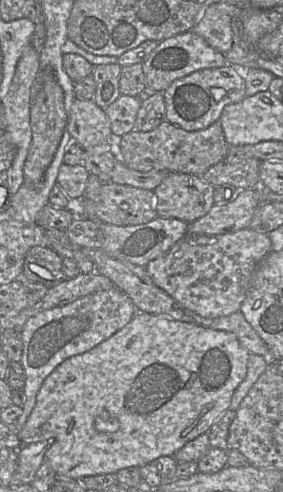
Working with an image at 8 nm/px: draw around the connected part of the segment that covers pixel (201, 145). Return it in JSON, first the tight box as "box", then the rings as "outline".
{"box":[115,120,230,175],"outline":[[[168,120],[150,131],[131,131],[116,137],[115,151],[119,158],[130,168],[142,172],[168,171],[203,175],[207,169],[228,156],[230,145],[227,143],[220,121],[209,127],[187,131]]]}

